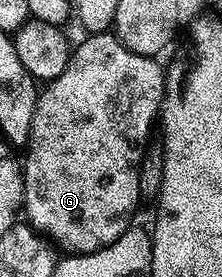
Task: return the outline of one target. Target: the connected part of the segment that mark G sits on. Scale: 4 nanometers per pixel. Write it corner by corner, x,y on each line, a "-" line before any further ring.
110,31
88,35
85,39
74,45
71,53
71,61
67,64
66,70
56,80
50,81
40,91
39,101
33,110
33,122
31,123
31,136
27,139
25,151
27,157
22,157
21,167
23,170
23,207
26,223
30,224
40,236
46,238
56,249
64,248
62,251
67,254
84,256
90,252
101,250
109,246
127,228
132,227
131,215
135,207
141,204
139,194
139,170
137,165
143,161
143,154
148,147
147,135
151,132
151,123
156,123
161,112
163,93
165,91
165,68
158,64
159,60
150,56
139,56
131,53
118,37

